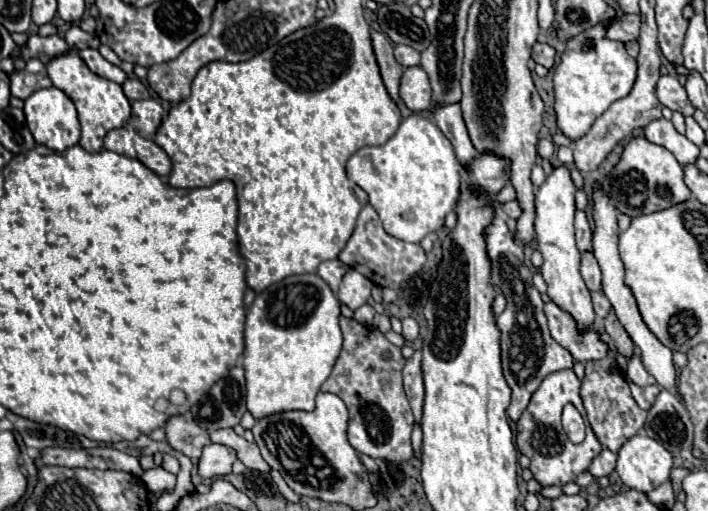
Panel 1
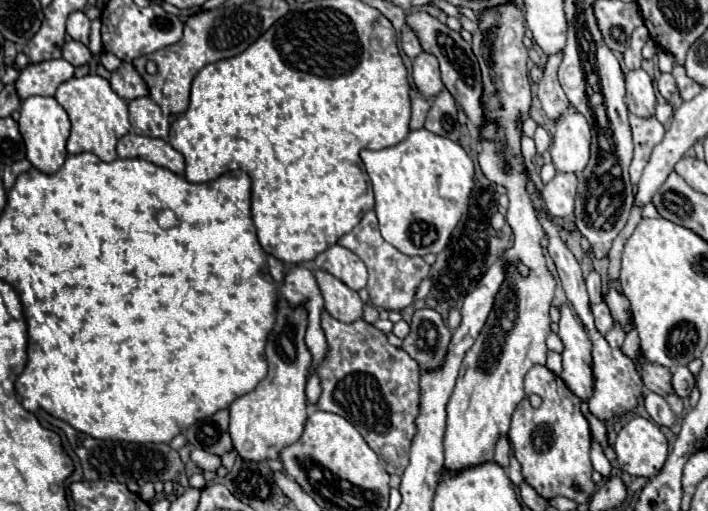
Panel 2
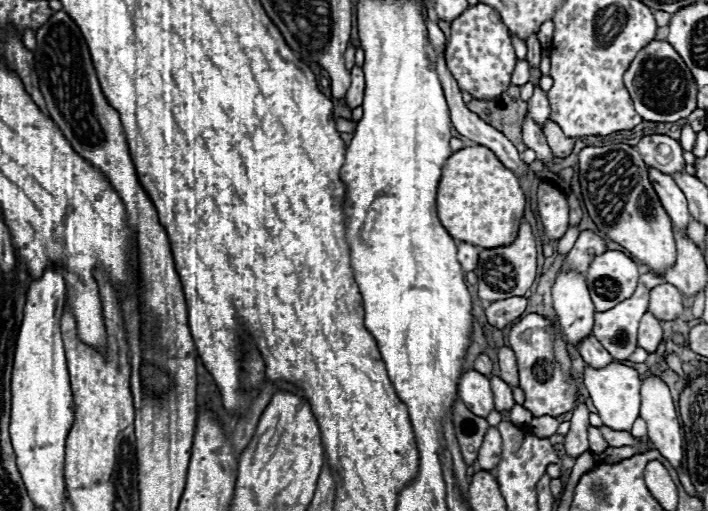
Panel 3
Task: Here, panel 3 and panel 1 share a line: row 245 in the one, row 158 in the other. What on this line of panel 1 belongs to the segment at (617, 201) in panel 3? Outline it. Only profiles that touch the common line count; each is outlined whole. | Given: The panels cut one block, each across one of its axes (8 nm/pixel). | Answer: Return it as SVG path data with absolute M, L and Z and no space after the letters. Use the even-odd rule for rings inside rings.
M634 136L624 144L620 162L608 176L608 196L616 204L618 212L634 218L680 204L692 194L682 180L682 166L672 152L668 152L664 146L652 144L644 136Z

